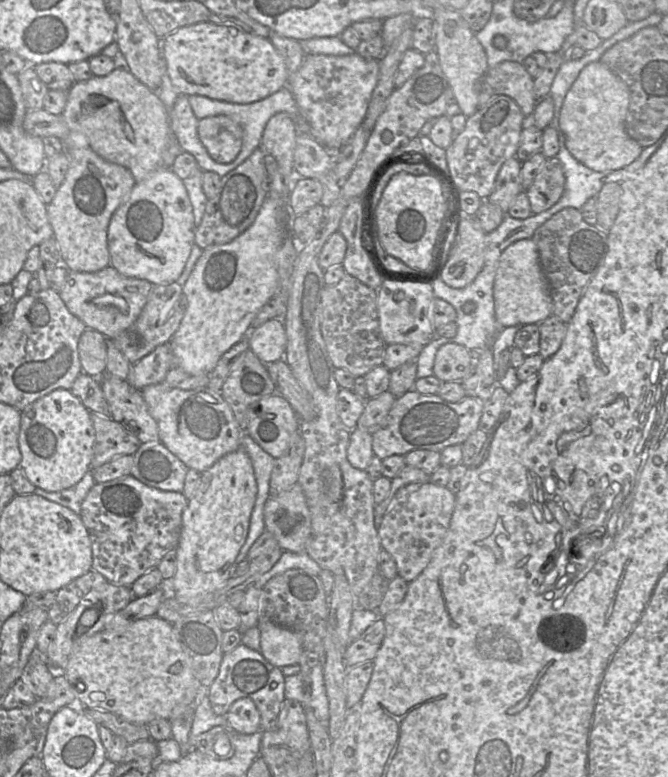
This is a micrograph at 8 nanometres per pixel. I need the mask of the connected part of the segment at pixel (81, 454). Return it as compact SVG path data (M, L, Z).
M56 389L21 412L20 468L28 480L48 492L59 492L76 485L91 469L95 430L90 411L68 389Z

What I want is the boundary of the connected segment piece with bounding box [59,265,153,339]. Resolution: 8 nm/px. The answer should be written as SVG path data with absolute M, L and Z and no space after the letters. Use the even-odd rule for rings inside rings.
M109 265L93 273L68 272L59 295L68 310L79 318L87 328L99 331L106 339L114 339L136 321L147 302L152 287L153 285L149 281L123 276ZM105 294L124 298L128 305L127 311L122 312L114 305L103 307L94 303L95 298Z

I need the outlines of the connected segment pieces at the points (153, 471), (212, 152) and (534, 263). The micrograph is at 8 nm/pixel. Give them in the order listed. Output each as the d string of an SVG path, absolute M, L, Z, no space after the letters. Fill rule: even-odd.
M160 441L142 443L133 455L131 475L163 491L182 492L187 466Z
M224 115L199 120L198 136L210 157L221 164L234 161L243 144L242 127Z
M520 239L502 252L495 275L493 296L495 317L502 328L539 324L553 315L549 284L540 265L537 246L532 239Z

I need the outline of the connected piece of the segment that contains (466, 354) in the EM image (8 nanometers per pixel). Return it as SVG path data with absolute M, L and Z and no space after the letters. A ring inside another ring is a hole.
M447 342L436 352L433 375L444 382L460 381L473 369L474 354L463 345Z

